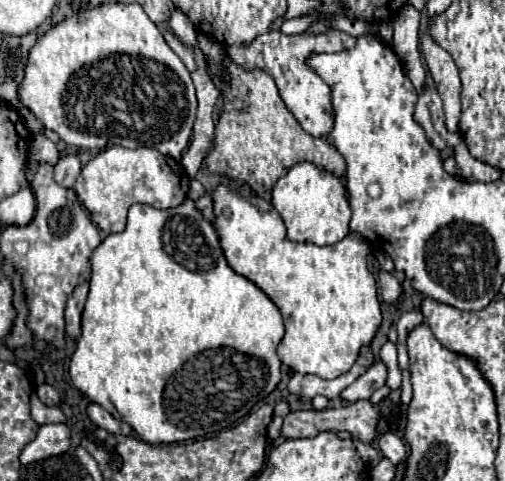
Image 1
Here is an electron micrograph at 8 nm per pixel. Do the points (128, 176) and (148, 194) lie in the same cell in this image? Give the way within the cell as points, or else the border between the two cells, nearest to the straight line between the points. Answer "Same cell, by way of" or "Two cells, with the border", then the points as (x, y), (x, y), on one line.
Same cell, by way of (139, 183)

